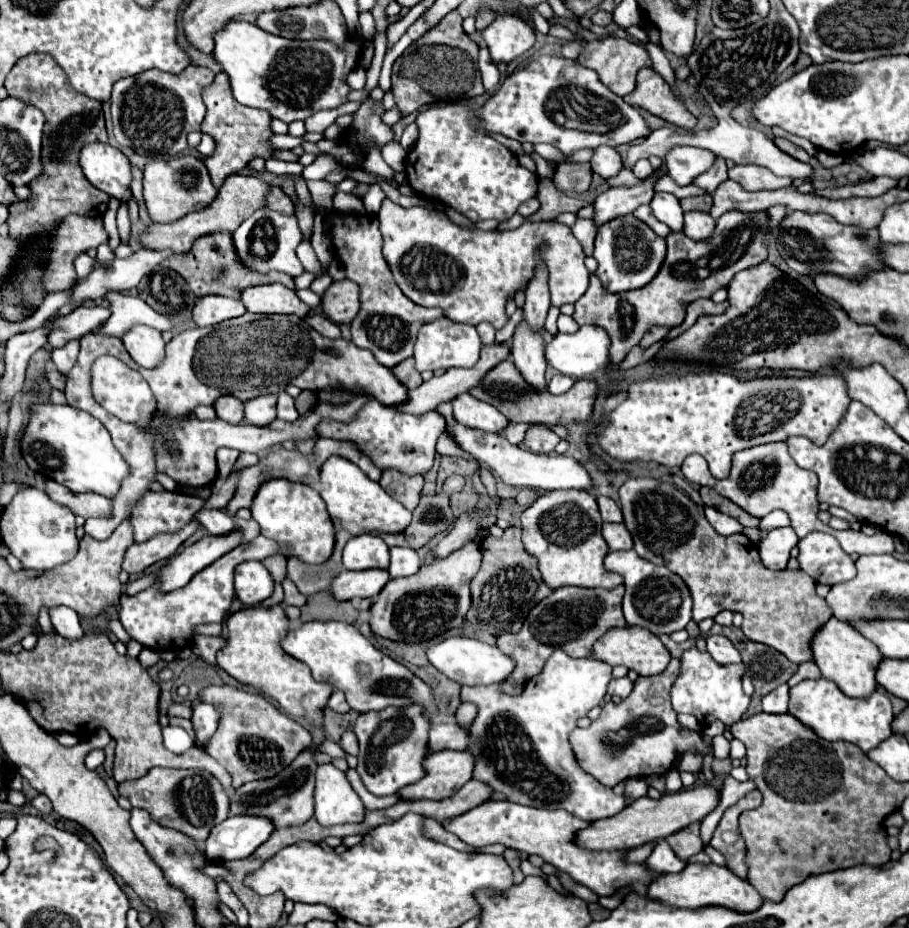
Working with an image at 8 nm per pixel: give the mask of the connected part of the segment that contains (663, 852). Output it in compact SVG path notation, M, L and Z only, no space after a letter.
M665 839L657 841L651 855L647 857L645 861L645 867L651 871L651 873L677 873L685 867L685 861L681 861L673 849L667 845Z

